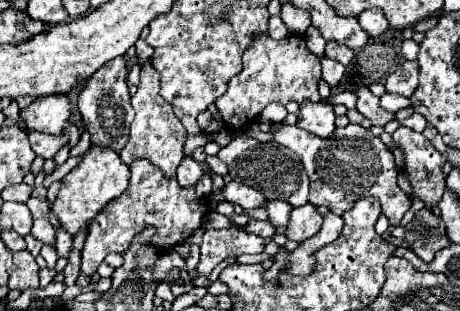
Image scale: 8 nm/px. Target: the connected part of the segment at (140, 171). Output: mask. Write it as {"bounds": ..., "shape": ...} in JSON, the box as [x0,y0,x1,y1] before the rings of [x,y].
{"bounds":[82,159,206,277],"shape":[[[140,159],[130,165],[132,177],[128,191],[124,191],[120,197],[112,199],[96,219],[92,219],[86,243],[82,247],[82,273],[92,277],[98,269],[98,265],[104,261],[108,253],[122,253],[124,249],[130,247],[132,237],[140,233],[144,227],[154,225],[158,233],[152,237],[152,243],[168,251],[178,243],[188,241],[194,229],[202,225],[202,219],[206,215],[206,201],[200,199],[194,191],[194,187],[180,187],[174,177],[164,177],[164,173],[154,167],[150,161]]]}

